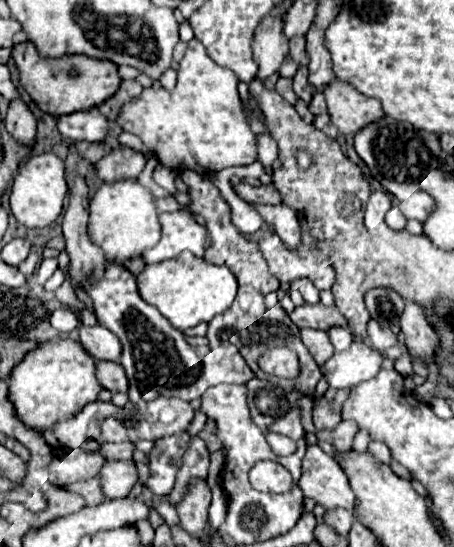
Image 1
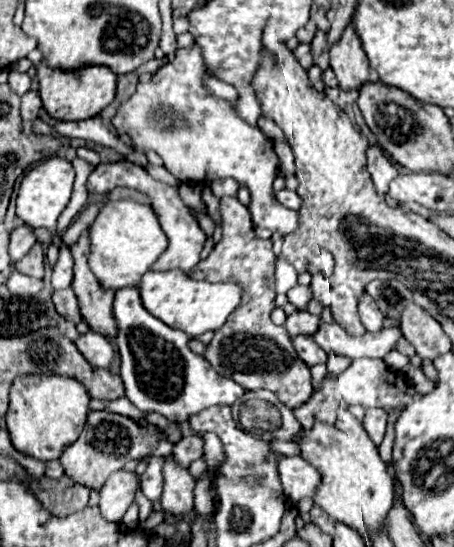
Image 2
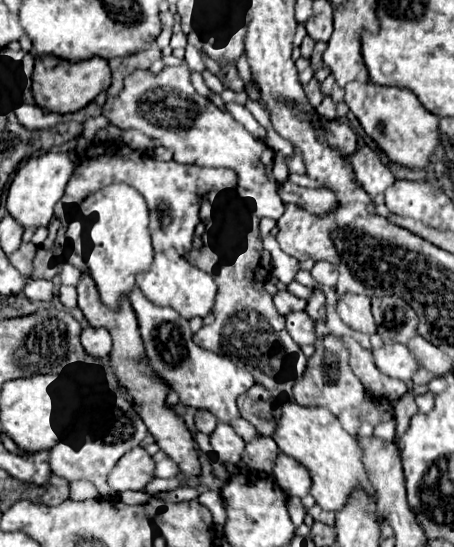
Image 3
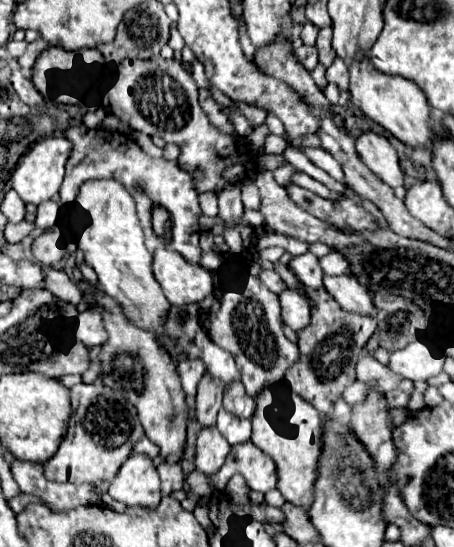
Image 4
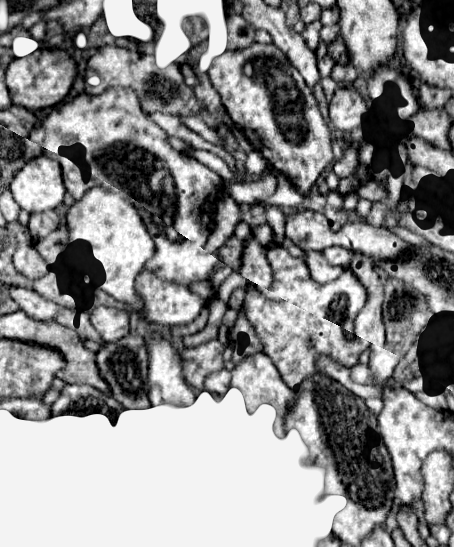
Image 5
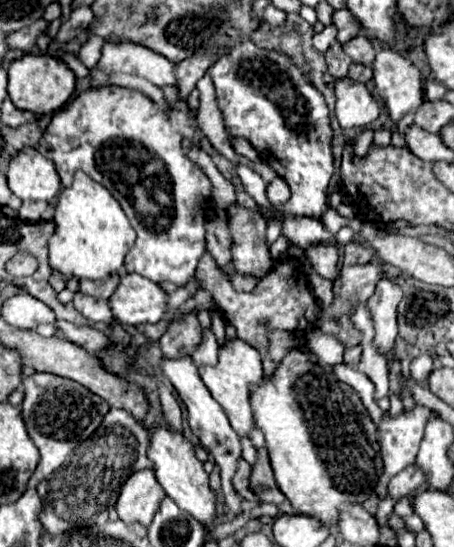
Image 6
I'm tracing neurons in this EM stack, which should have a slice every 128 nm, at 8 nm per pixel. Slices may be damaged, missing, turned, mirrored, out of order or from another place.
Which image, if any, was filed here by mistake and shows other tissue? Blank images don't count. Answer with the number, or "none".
none

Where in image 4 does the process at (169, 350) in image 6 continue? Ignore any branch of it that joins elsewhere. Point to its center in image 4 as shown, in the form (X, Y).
(210, 397)

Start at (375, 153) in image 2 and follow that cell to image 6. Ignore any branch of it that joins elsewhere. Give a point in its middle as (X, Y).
(356, 108)

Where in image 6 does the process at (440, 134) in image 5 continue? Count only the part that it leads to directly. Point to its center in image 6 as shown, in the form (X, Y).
(432, 116)

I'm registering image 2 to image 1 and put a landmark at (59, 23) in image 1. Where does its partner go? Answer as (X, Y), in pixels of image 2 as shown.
(72, 35)

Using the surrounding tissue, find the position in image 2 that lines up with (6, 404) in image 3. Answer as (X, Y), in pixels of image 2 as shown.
(7, 419)

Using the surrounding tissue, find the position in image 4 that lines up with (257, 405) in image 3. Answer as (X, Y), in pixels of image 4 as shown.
(253, 407)

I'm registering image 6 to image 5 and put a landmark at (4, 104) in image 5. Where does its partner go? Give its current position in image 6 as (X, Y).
(10, 109)

